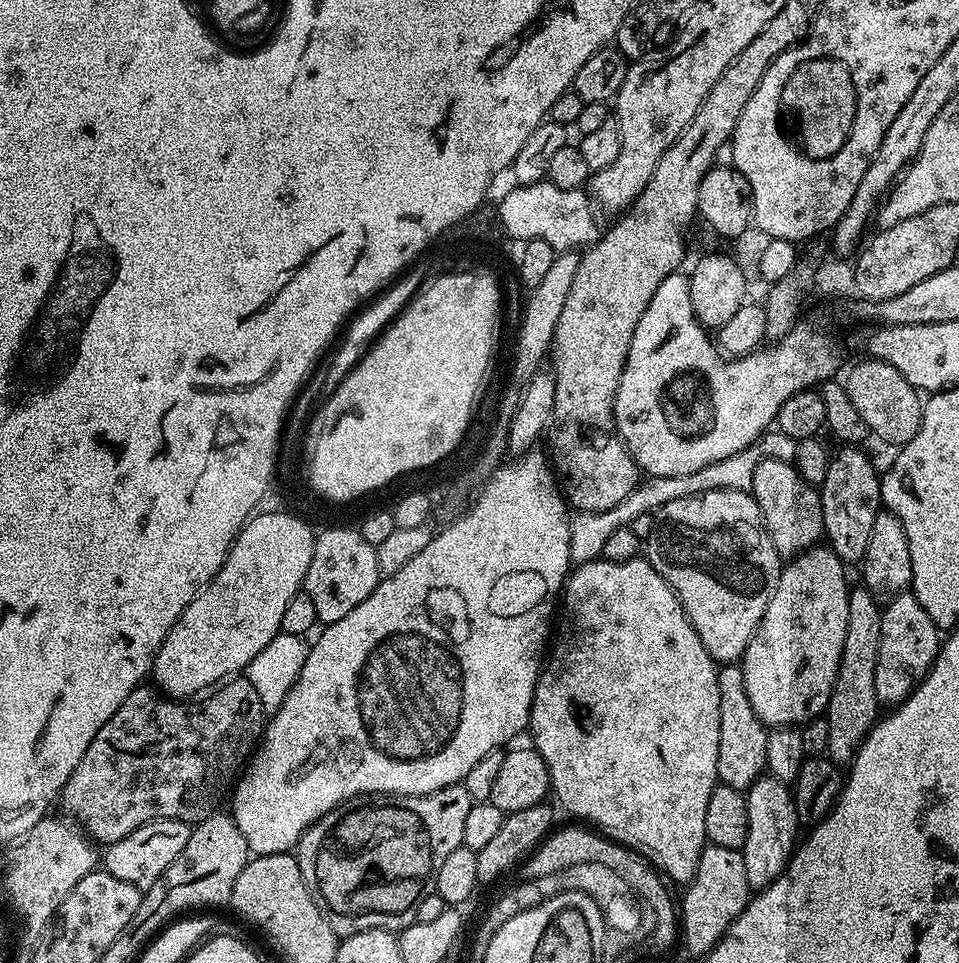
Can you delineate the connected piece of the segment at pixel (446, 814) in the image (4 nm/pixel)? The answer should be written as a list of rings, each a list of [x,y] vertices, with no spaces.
[[[459,783],[431,792],[429,796],[358,796],[330,810],[321,820],[315,820],[300,835],[294,855],[300,863],[308,893],[337,937],[366,930],[396,934],[416,923],[420,898],[435,889],[442,861],[463,845],[462,829],[466,827],[466,814],[470,814],[473,803],[463,783]]]

